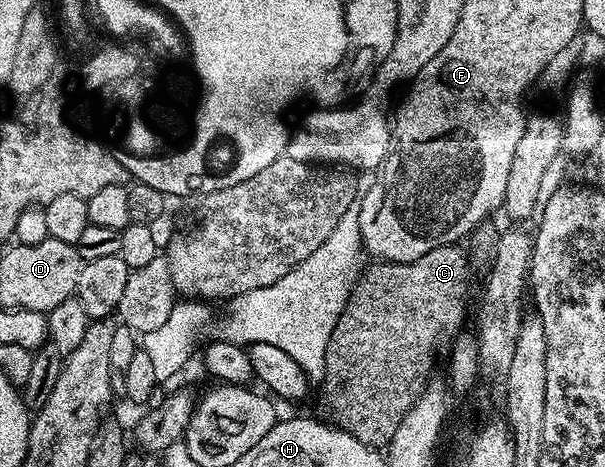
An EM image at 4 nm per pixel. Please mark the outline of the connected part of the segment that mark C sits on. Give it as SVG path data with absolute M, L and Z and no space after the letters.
M460 246L431 249L419 261L386 263L373 261L365 267L357 286L350 293L346 308L331 333L327 345L325 411L328 422L340 431L351 433L368 447L388 448L391 437L425 387L434 378L433 358L445 338L457 335L465 319L465 298L469 295L469 256Z

